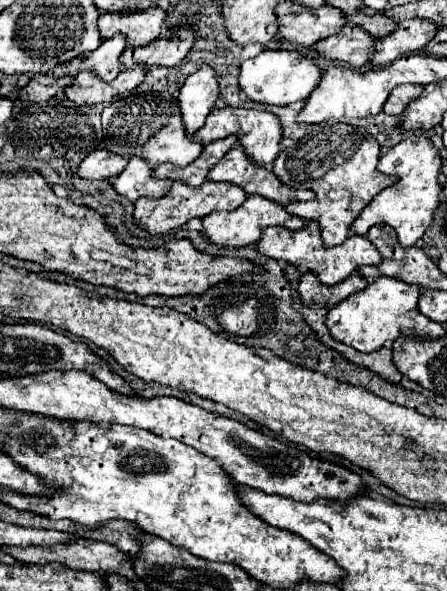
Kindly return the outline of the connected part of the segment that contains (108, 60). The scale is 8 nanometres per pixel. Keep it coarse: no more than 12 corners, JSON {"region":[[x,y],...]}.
{"region":[[124,34],[106,38],[94,52],[56,66],[54,76],[96,70],[114,80],[122,70]]}

